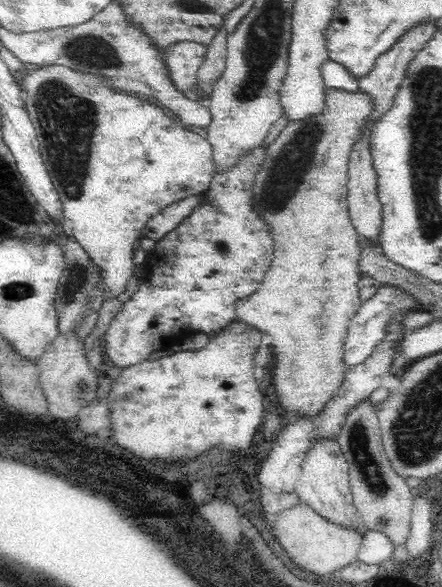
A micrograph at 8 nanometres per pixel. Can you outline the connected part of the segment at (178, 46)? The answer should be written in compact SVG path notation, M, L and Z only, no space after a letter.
M194 40L175 43L159 51L161 65L173 90L183 97L198 87L198 69L206 55L206 46Z

